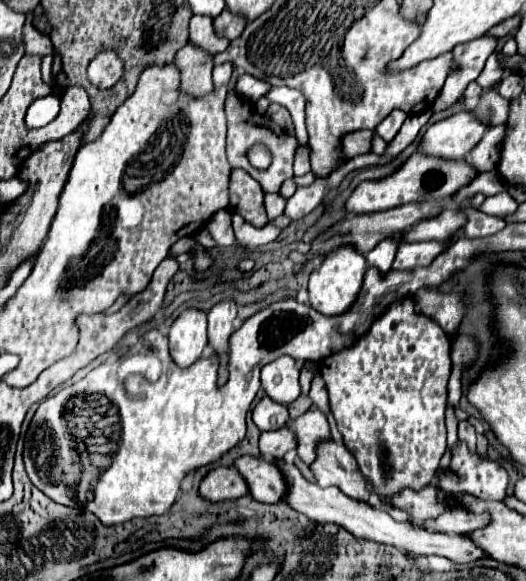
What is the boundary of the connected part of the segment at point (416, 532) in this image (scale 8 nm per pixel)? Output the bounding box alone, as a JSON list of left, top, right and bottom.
[278,461,486,563]

